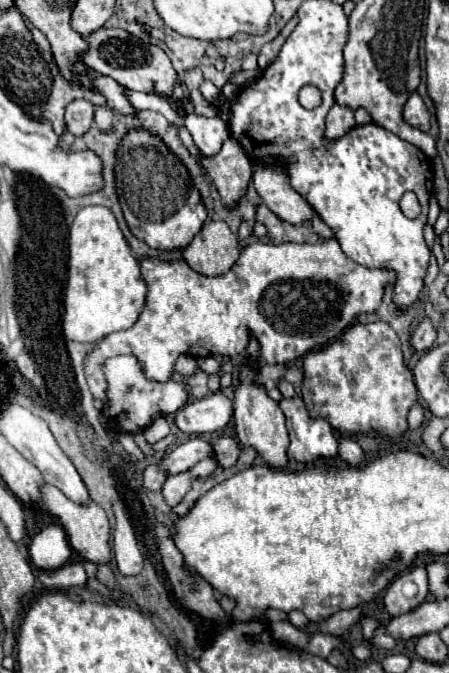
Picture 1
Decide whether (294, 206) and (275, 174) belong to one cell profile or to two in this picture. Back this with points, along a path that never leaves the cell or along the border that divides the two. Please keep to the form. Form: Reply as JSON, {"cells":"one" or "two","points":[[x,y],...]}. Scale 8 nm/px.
{"cells":"one","points":[[281,192]]}

